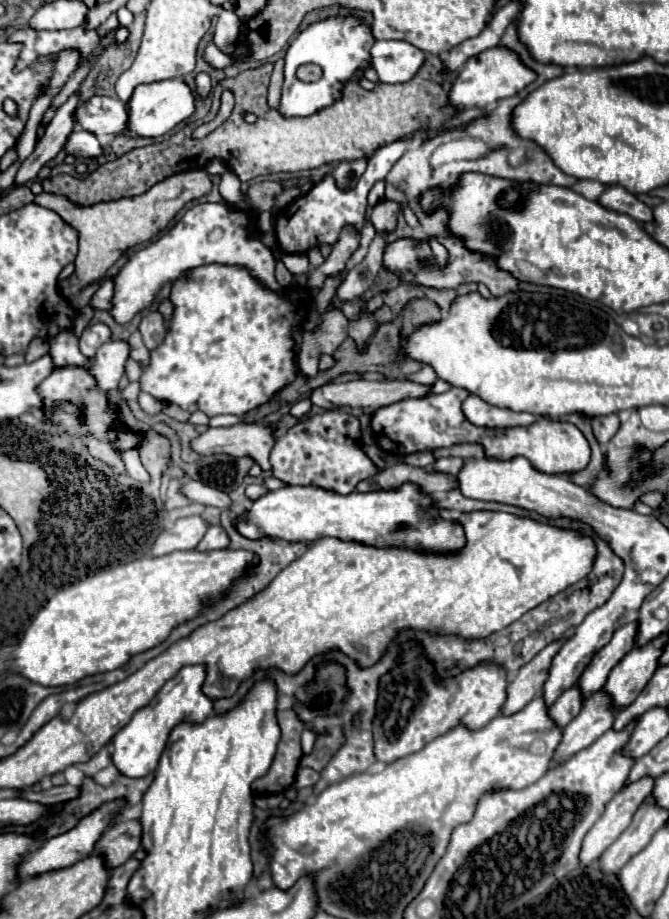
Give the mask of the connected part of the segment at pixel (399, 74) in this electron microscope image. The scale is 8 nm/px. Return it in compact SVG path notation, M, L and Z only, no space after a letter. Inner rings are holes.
M376 40L370 48L372 66L380 82L408 82L424 62L424 52L402 40Z

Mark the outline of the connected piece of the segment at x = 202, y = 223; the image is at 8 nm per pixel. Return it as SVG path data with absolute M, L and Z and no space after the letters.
M196 204L192 206L176 224L174 228L152 242L150 246L134 252L126 264L114 276L114 296L112 308L108 310L110 316L126 324L132 320L134 314L144 310L152 304L154 296L166 282L174 282L184 270L204 264L228 264L228 266L242 266L264 284L270 292L284 296L286 290L274 278L274 258L272 252L256 238L250 238L250 230L254 228L254 214L226 206L226 204Z

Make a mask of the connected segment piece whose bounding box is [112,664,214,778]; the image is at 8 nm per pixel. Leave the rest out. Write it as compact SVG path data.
M194 664L194 666L180 670L174 678L170 678L160 688L160 692L150 700L150 704L140 708L132 716L132 720L112 738L112 748L114 748L112 760L124 776L142 778L148 772L154 772L154 768L158 766L160 754L164 750L168 732L184 720L202 722L204 718L208 718L212 714L214 702L202 692L204 680L206 680L206 666L204 664Z

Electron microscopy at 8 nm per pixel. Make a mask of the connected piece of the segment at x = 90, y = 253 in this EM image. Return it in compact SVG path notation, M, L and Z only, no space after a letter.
M188 170L178 172L176 176L170 176L168 180L162 180L160 184L154 184L148 192L132 198L120 198L116 202L100 202L94 206L76 206L64 196L54 194L38 194L34 202L40 202L42 206L52 208L66 224L70 224L78 232L78 256L76 256L76 270L70 278L60 282L60 294L64 298L78 294L88 284L96 282L104 272L120 258L120 254L126 248L132 248L136 244L152 240L158 232L162 232L182 210L190 200L196 200L204 194L208 194L212 188L210 178L202 170Z

